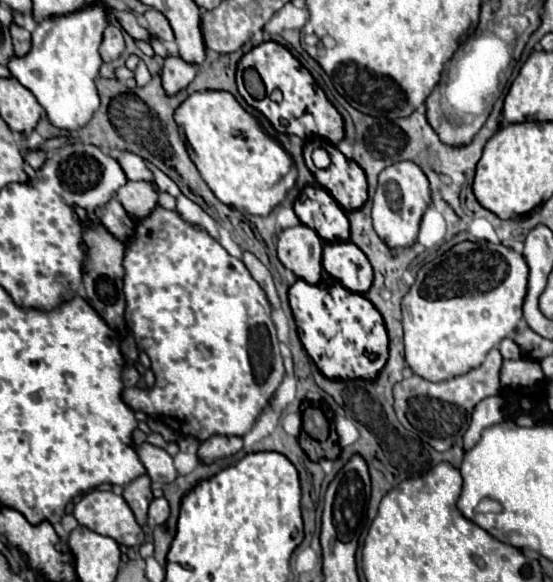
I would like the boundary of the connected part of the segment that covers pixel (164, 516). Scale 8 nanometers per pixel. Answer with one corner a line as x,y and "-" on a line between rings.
156,498
150,502
150,510
148,510
148,526
152,528
154,524
164,524
170,516
170,504
166,498

